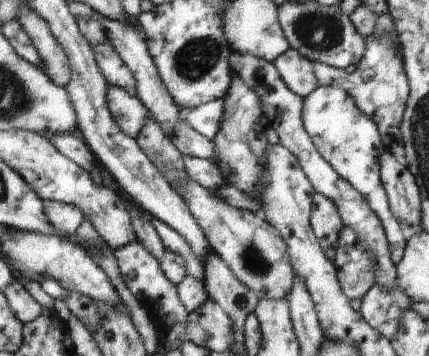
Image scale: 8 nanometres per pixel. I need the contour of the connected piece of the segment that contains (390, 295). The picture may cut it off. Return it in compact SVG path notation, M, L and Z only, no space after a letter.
M397 282L392 289L381 288L375 283L361 298L358 311L362 314L365 322L373 327L373 330L382 334L387 340L391 340L393 335L396 335L402 312L409 309L412 304L413 302L407 298L406 293L399 288Z

